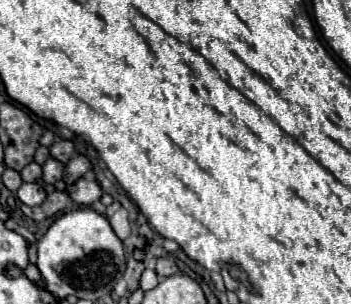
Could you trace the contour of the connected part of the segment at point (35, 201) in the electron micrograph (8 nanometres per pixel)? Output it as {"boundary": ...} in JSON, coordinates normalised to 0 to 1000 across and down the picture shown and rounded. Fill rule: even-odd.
{"boundary":[[[66,602],[54,622],[48,622],[48,648],[83,674],[83,681],[100,681],[100,674],[117,674],[134,648],[128,622],[111,609],[111,602]]]}

